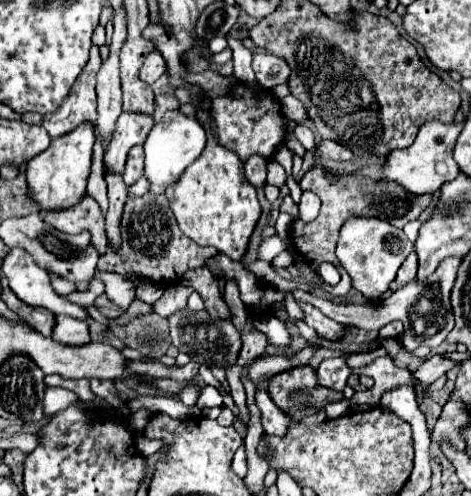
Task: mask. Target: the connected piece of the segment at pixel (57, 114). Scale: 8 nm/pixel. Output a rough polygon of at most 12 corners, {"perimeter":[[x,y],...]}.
{"perimeter":[[98,47],[76,79],[70,95],[48,115],[26,113],[52,139],[80,123],[96,123]]}

